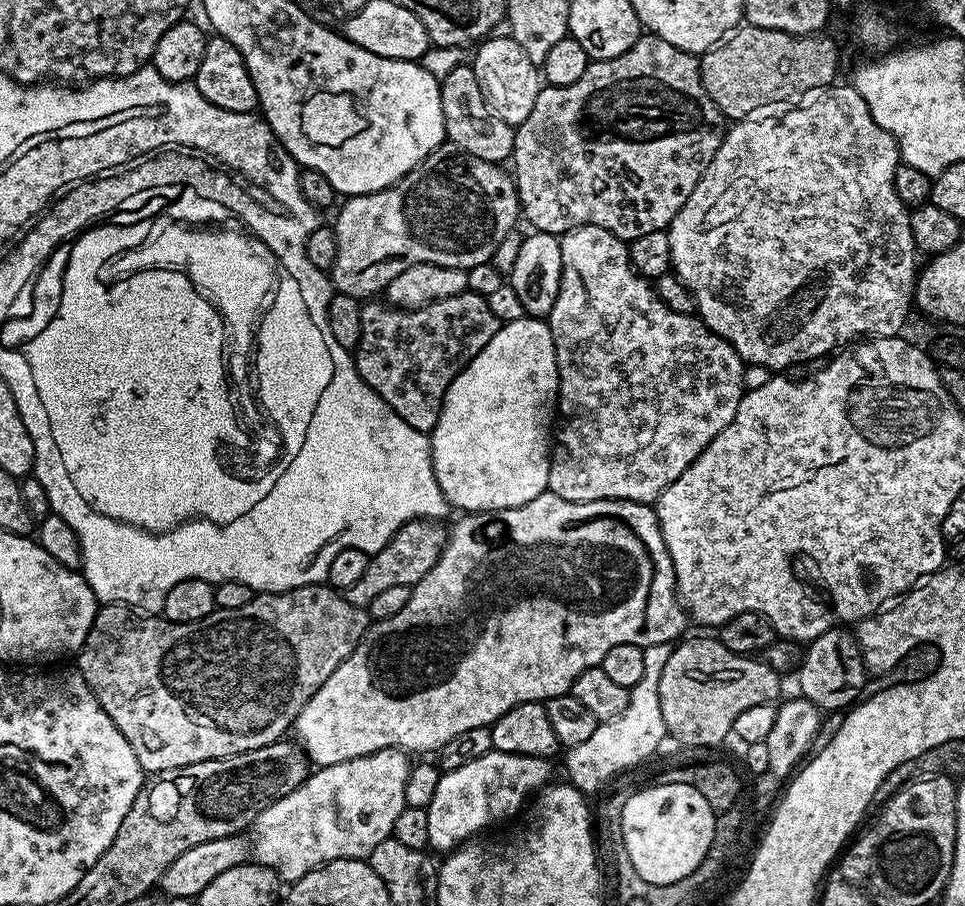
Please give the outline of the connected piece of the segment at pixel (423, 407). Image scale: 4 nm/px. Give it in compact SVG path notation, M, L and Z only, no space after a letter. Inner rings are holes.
M470 291L431 300L421 308L398 308L387 302L372 303L376 302L364 302L360 306L362 334L354 349L358 374L392 407L402 422L414 426L414 430L430 434L440 417L450 382L454 382L456 375L483 350L490 338L494 338L496 331L502 327L502 321L494 318L487 296Z

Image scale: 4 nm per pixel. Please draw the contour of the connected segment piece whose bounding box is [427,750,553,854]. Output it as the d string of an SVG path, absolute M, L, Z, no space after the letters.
M495 750L482 754L482 758L474 758L474 762L466 762L466 766L458 766L458 770L443 773L438 782L438 790L434 790L434 798L428 803L428 825L430 838L428 848L437 848L440 854L447 854L461 844L471 841L483 828L496 824L499 820L508 820L520 812L520 807L529 798L535 797L541 788L553 779L551 759L526 754L506 754Z

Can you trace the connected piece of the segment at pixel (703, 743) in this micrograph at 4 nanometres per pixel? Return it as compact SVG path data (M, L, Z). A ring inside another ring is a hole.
M684 638L673 647L658 683L662 718L667 735L692 748L712 748L732 736L734 718L750 706L771 704L781 699L781 673L755 655L740 656L726 650L719 638Z

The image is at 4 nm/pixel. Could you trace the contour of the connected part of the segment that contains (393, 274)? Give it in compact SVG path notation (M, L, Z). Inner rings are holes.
M438 147L427 156L414 170L410 170L397 184L391 184L388 188L383 188L370 194L361 196L349 196L343 201L344 205L340 208L340 213L336 216L334 223L334 235L336 237L336 257L332 260L330 269L330 281L333 289L339 295L352 296L355 300L363 301L365 298L372 298L375 292L383 293L387 289L389 281L398 278L402 270L410 270L410 266L415 264L433 264L434 266L450 266L451 268L470 269L479 264L487 264L492 259L494 250L498 250L498 242L506 238L517 227L516 219L521 219L520 199L516 193L515 179L503 167L500 166L482 166L481 161L469 159L468 168L448 168L444 161L443 147Z

